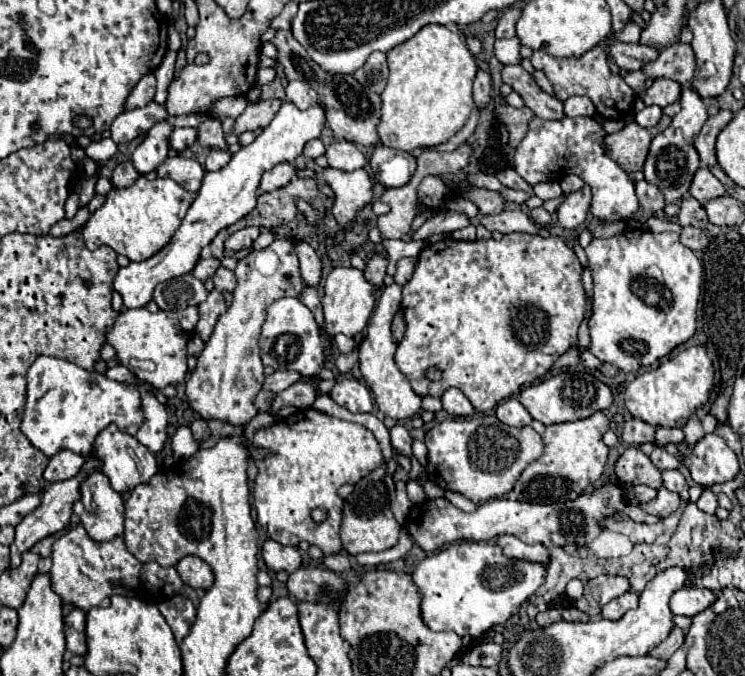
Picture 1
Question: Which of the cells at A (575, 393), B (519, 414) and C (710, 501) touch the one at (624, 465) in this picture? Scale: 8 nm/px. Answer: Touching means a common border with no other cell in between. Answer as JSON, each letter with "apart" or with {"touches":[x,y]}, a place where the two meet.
{"A":"apart","B":"apart","C":"apart"}

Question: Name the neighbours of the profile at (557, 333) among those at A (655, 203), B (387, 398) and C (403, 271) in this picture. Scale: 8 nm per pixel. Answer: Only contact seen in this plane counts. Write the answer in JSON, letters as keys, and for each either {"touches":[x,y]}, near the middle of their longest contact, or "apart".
{"A":"apart","B":{"touches":[404,373]},"C":{"touches":[412,272]}}

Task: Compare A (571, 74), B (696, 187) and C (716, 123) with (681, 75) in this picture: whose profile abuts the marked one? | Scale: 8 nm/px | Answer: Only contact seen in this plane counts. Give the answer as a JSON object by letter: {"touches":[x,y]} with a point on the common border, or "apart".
{"A":{"touches":[628,86]},"B":"apart","C":"apart"}

